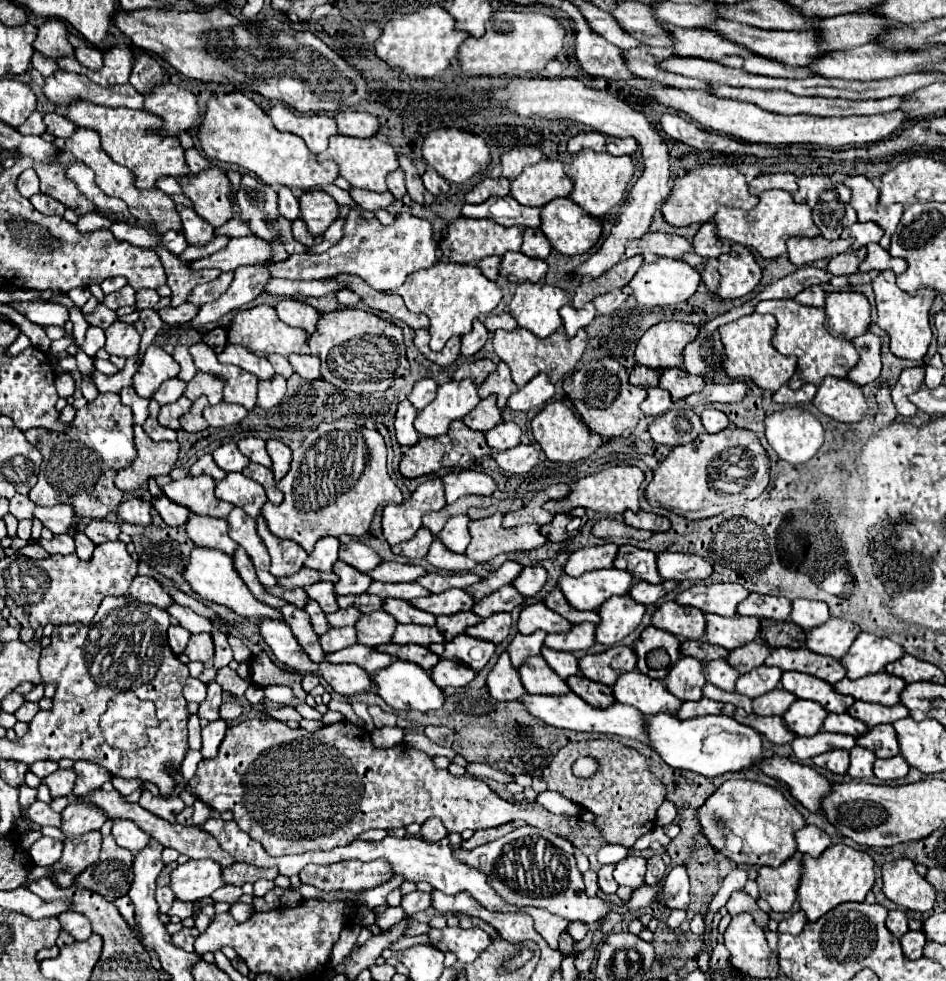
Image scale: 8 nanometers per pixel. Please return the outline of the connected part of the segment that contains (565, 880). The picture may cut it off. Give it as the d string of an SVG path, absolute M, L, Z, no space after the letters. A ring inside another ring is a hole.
M523 825L491 843L475 847L473 851L453 849L453 855L459 861L481 869L493 889L497 889L497 893L501 893L501 897L505 897L505 901L513 905L543 907L567 921L583 923L595 923L611 911L611 905L607 901L599 897L589 899L585 895L583 875L575 865L573 843L551 831L541 831Z

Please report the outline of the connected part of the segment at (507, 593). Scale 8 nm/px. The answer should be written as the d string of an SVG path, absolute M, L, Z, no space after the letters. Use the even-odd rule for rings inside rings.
M511 585L501 587L497 593L491 593L489 597L483 597L473 605L473 613L479 617L491 617L493 613L507 611L511 613L519 603L523 603L523 597L517 593L517 589L511 589Z

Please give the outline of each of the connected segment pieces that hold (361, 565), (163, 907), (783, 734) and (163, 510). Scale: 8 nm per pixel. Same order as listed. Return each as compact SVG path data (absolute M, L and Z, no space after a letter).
M355 539L339 547L339 559L345 561L347 565L355 567L361 573L369 573L371 569L375 569L377 563L381 563L379 555L371 547L363 545L363 543L355 541Z
M159 887L157 889L157 903L159 903L159 911L161 913L167 913L171 909L173 901L175 901L175 895L171 893L169 887Z
M735 709L733 715L735 721L753 727L757 733L761 733L765 739L769 739L771 743L791 743L795 739L795 735L785 727L785 723L781 721L781 717L759 717L759 715L749 715L743 709Z
M153 479L149 481L149 491L151 491L151 495L155 495L155 497L151 499L151 505L157 509L157 513L161 515L161 519L163 519L167 525L171 525L171 527L185 525L185 521L189 519L189 511L187 511L185 507L169 501L169 499L155 487Z

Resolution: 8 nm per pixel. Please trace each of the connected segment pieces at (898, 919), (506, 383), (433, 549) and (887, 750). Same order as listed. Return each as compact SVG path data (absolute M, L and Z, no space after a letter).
M889 911L889 917L887 917L887 929L895 935L895 937L903 937L909 927L907 927L907 917L903 911Z
M499 363L497 371L489 375L489 381L485 381L485 385L479 387L479 397L485 399L489 395L497 395L497 407L503 411L509 395L515 391L517 391L517 385L511 379L509 367L505 363Z
M433 541L427 553L427 561L441 569L441 571L449 571L449 573L465 573L471 571L471 567L475 565L467 555L457 555L449 549L445 549L445 545L441 541Z
M877 725L871 727L867 733L855 739L859 747L873 751L877 757L895 757L899 755L899 743L893 725Z

